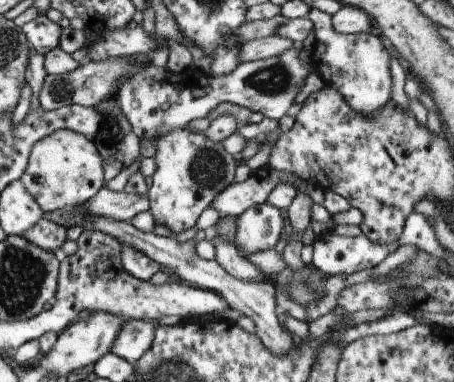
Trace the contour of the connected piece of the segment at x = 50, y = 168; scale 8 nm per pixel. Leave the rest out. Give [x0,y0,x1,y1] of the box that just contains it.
[20,128,105,214]

